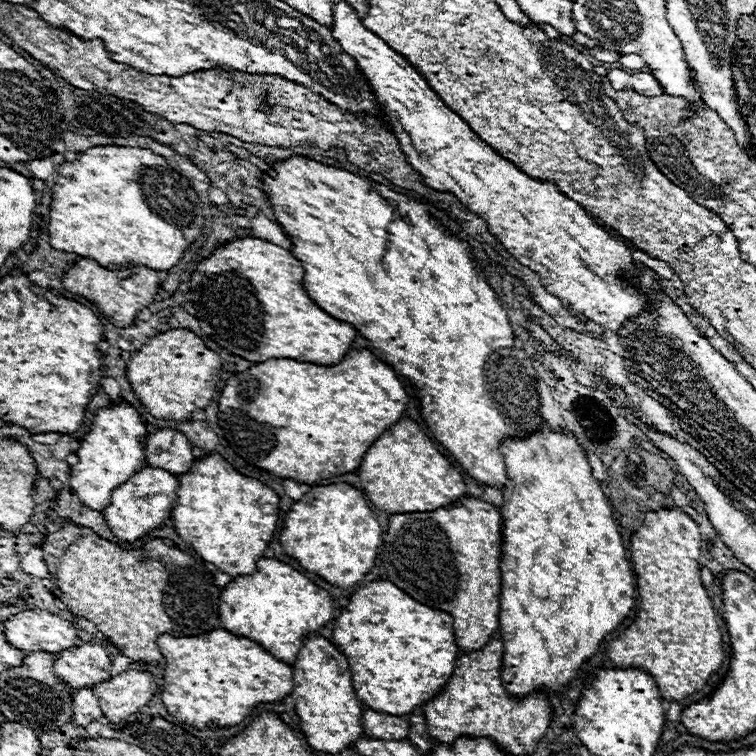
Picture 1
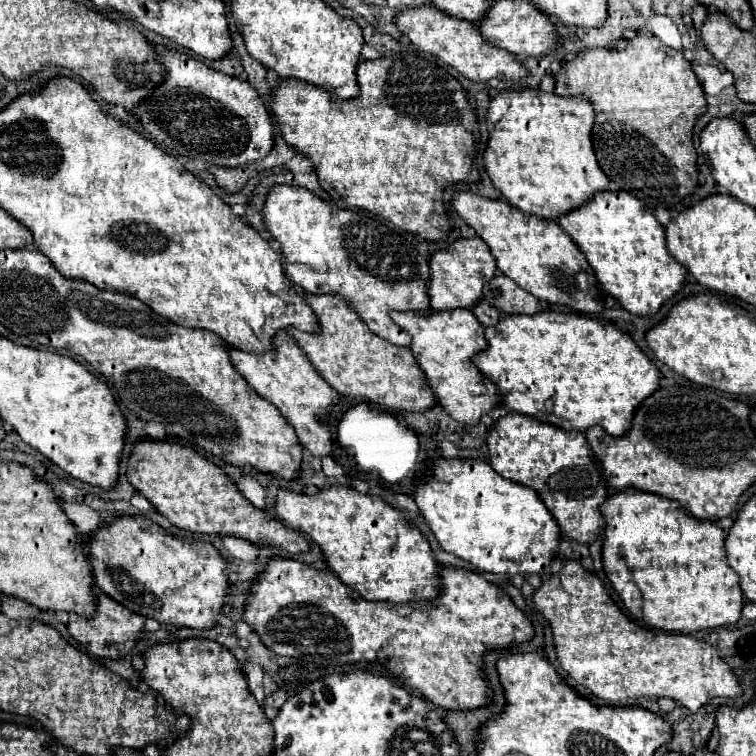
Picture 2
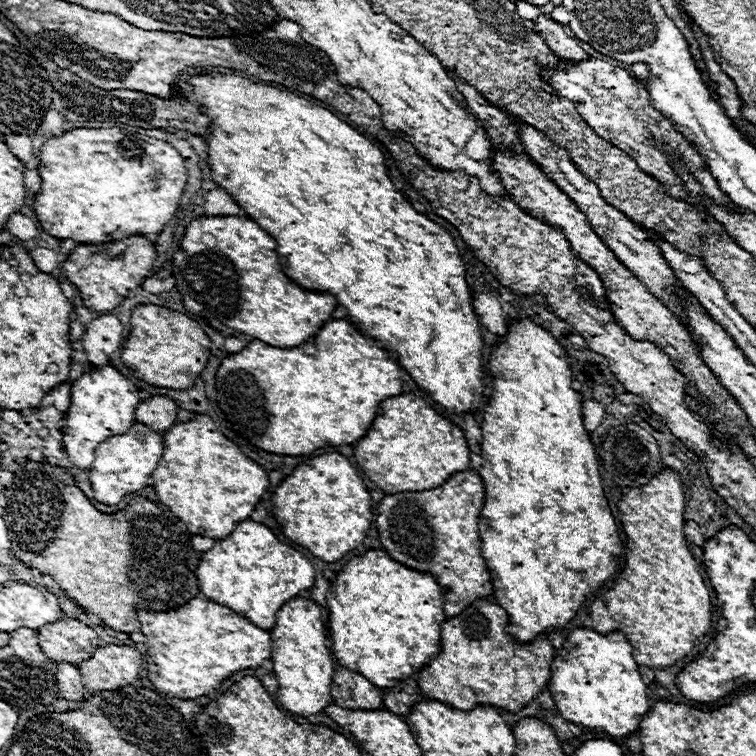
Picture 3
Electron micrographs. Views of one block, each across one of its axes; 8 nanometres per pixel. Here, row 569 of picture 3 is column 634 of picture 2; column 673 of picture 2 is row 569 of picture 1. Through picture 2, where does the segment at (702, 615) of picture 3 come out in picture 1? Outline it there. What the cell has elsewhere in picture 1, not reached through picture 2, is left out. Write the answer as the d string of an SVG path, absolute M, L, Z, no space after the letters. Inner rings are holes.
M680 508L648 512L630 540L638 604L634 620L608 642L608 658L618 668L644 668L656 680L660 696L666 700L682 700L700 690L724 658L716 612L700 580L698 556L698 524Z

